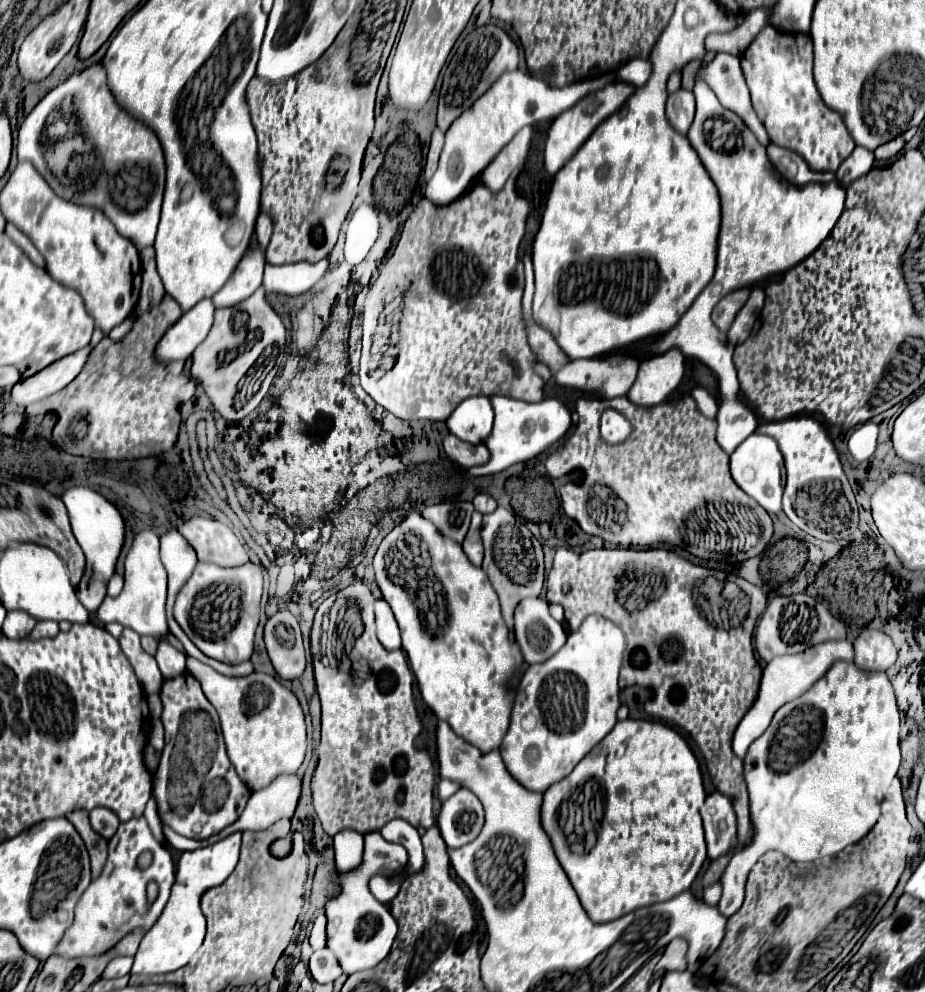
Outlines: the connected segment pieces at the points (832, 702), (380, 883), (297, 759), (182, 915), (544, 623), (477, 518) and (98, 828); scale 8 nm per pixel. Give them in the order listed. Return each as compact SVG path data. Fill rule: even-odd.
M837 661L831 665L831 669L827 671L827 675L823 675L807 693L803 693L801 697L785 703L773 717L771 725L767 727L767 731L755 739L747 751L745 757L745 781L747 781L747 789L749 789L749 803L751 803L751 823L755 827L755 837L753 843L749 847L743 847L739 853L735 853L729 861L729 865L725 867L719 883L723 887L723 895L721 901L717 905L719 913L725 917L731 917L733 911L739 911L739 907L743 905L743 893L745 893L745 881L747 875L751 871L751 867L757 863L757 859L767 851L767 849L775 849L781 851L785 855L789 855L791 861L817 861L825 855L835 855L839 851L843 851L847 845L857 843L863 835L867 835L871 831L871 827L877 823L879 815L881 815L881 801L889 789L889 783L895 779L897 769L899 769L899 761L901 761L901 753L899 753L899 709L895 703L895 695L893 695L893 687L891 681L885 673L881 671L861 671L857 669L855 663L847 663L847 661Z
M375 875L371 877L371 881L369 881L369 891L373 893L373 897L375 897L379 903L387 905L387 903L397 895L397 891L399 891L399 885L401 885L401 883L399 883L398 879L396 880L393 881L381 875Z
M167 641L159 643L155 659L157 659L157 665L159 665L165 679L173 679L173 677L181 675L185 671L185 659L187 659L187 671L200 682L205 697L211 701L211 705L219 713L221 731L223 731L225 745L227 745L227 755L229 755L231 763L235 765L237 775L249 785L251 791L267 787L267 783L271 783L277 775L295 773L301 767L303 757L305 757L305 719L303 719L303 709L301 709L297 697L293 695L293 691L283 687L275 677L271 677L267 673L251 673L247 677L219 675L213 668L197 659L189 656L185 657L185 653L177 651Z
M235 833L215 845L195 849L195 851L185 851L179 857L177 879L175 885L171 887L171 897L161 917L153 925L153 929L141 939L139 951L135 953L133 973L141 973L141 975L171 973L181 969L185 963L189 963L189 959L197 953L205 937L205 917L199 909L201 895L207 889L221 885L233 873L239 859L239 847L241 847L241 833Z
M523 599L515 607L515 639L525 663L541 663L555 655L567 639L561 623L549 615L545 599Z
M473 513L473 519L471 519L471 527L469 527L469 535L465 537L463 541L463 551L465 555L469 557L469 561L477 567L481 567L481 561L483 561L483 543L481 543L481 513Z
M95 807L89 813L91 819L91 827L95 833L99 833L105 839L111 839L111 835L115 835L117 827L119 827L119 817L107 809L107 807Z

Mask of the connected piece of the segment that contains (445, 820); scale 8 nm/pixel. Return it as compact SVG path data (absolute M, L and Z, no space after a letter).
M463 787L441 805L437 825L447 847L461 847L481 831L483 807L479 799Z

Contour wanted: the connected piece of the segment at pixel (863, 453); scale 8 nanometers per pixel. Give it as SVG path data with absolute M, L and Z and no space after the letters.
M867 421L855 429L855 433L849 439L849 453L857 461L865 461L873 455L875 445L877 445L877 431L879 427L873 421Z

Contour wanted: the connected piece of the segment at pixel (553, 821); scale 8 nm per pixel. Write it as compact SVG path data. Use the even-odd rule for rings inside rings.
M645 719L617 721L617 725L601 741L601 751L597 757L587 755L581 763L577 763L577 767L571 771L571 775L565 781L559 781L545 791L543 809L541 809L543 829L549 835L553 849L555 849L555 855L557 855L563 871L571 879L571 885L577 891L579 901L581 901L583 909L587 911L587 915L591 917L591 921L595 921L595 923L615 921L617 917L623 917L625 913L631 913L631 911L641 909L645 905L667 901L667 899L671 899L671 897L675 897L691 887L703 861L707 859L707 849L705 849L705 839L703 839L703 821L699 815L699 807L703 805L703 801L705 801L705 789L703 789L699 763L697 763L693 751L689 749L689 745L685 743L685 739L677 731L673 731L671 727L667 727L659 721L645 721Z

